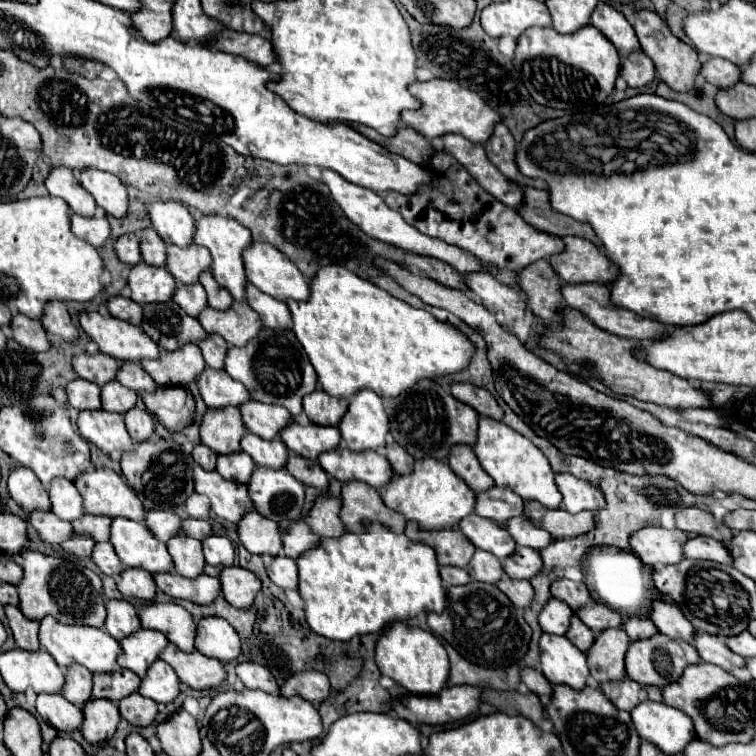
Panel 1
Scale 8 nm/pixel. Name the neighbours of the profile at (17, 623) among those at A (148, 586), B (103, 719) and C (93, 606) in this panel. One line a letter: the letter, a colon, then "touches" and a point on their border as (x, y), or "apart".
A: apart
B: apart
C: touches (27, 617)

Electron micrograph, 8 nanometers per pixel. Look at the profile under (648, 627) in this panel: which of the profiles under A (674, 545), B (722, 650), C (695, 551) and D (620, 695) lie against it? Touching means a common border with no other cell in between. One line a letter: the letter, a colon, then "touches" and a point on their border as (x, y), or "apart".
A: apart
B: apart
C: apart
D: apart

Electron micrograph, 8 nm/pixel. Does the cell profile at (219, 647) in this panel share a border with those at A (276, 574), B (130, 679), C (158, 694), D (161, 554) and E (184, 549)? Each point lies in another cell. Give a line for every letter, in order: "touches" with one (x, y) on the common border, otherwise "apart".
A: apart
B: apart
C: apart
D: apart
E: apart

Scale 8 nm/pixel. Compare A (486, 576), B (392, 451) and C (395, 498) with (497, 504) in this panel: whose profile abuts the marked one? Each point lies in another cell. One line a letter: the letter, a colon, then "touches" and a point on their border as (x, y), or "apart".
A: apart
B: apart
C: touches (475, 503)

